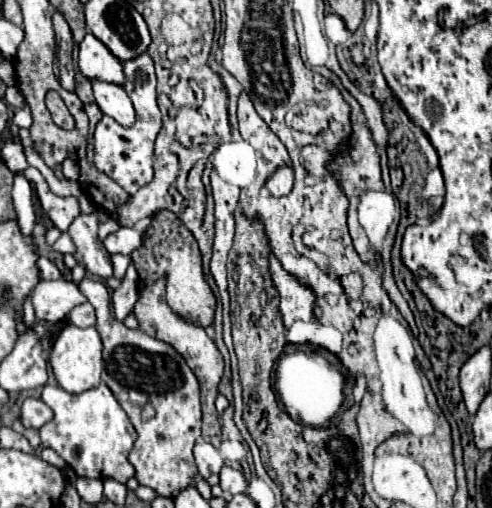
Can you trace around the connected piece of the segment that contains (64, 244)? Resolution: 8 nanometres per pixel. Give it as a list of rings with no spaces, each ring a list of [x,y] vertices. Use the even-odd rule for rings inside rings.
[[[62,233],[62,237],[52,247],[56,251],[60,251],[60,253],[72,253],[74,255],[74,241],[72,241],[72,237],[68,233]]]

